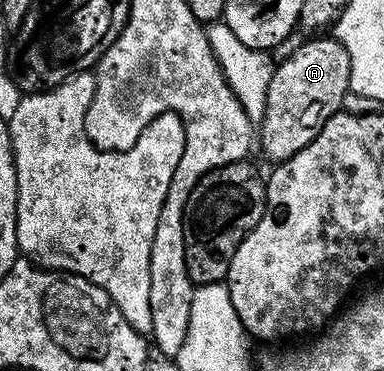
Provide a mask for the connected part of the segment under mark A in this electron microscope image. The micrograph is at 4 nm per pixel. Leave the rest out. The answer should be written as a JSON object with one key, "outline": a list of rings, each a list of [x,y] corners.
{"outline":[[[334,37],[306,38],[294,55],[273,68],[271,85],[267,85],[267,105],[259,120],[259,147],[267,158],[279,164],[290,159],[307,145],[327,125],[327,121],[342,110],[343,95],[348,93],[351,59],[347,49]]]}

